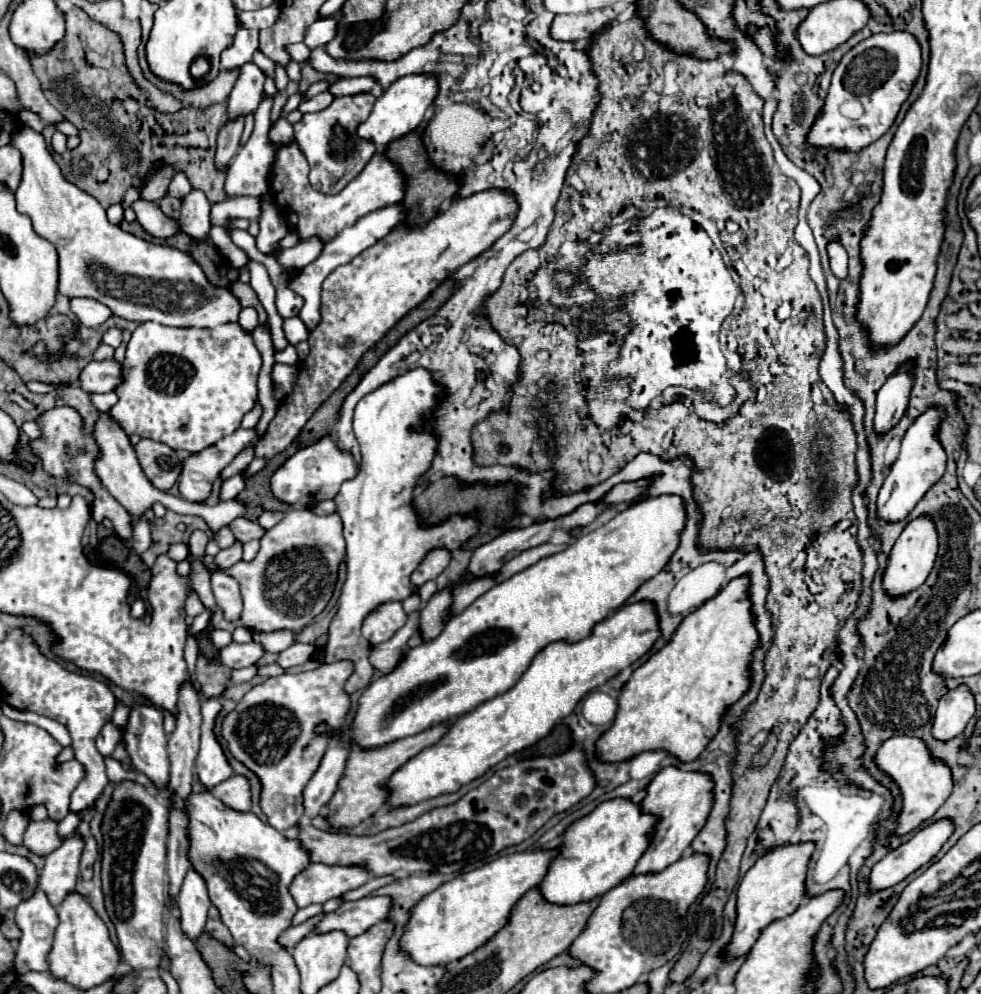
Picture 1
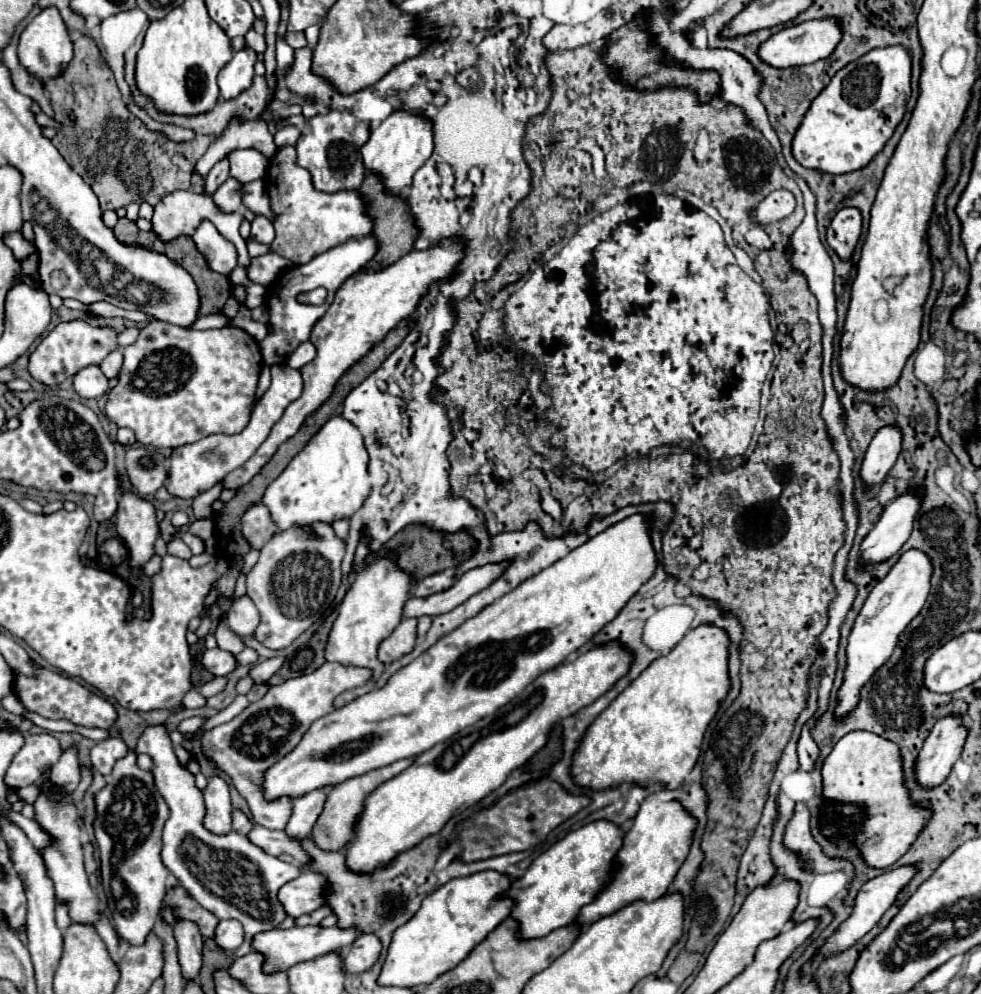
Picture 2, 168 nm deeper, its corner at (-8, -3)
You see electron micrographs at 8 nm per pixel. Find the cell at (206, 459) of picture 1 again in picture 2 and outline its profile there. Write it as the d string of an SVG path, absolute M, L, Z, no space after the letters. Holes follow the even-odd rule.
M275 365L275 369L271 369L269 389L253 403L251 419L241 433L207 435L195 443L187 443L187 445L173 449L169 457L169 469L167 469L167 483L165 483L167 491L173 497L181 497L181 499L193 499L209 491L227 473L243 465L243 461L247 461L247 457L255 453L255 449L263 443L263 437L267 437L267 429L271 429L275 421L279 421L279 417L283 415L283 409L287 409L287 405L295 401L295 397L299 397L301 391L303 391L303 381L299 381L299 371L291 369L289 365Z

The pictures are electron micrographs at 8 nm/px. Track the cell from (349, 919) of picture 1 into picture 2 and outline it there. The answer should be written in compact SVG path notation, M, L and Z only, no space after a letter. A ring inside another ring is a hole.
M291 927L291 929L269 929L263 933L257 933L251 939L251 949L259 955L263 955L263 973L271 975L277 971L287 971L289 967L301 963L301 961L309 961L315 959L319 955L343 949L347 945L351 945L351 941L355 941L357 937L357 929L339 929L339 927Z

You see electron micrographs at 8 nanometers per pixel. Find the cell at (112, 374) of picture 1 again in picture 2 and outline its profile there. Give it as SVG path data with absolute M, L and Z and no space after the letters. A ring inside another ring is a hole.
M89 365L89 367L81 369L79 373L75 373L73 387L83 399L97 399L97 397L105 395L109 389L107 377L101 373L101 369L97 365Z

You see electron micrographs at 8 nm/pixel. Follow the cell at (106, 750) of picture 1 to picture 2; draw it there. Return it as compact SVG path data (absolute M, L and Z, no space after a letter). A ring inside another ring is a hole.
M109 737L99 741L93 749L91 749L91 765L97 773L101 775L109 775L113 765L123 759L127 755L127 745L121 737Z

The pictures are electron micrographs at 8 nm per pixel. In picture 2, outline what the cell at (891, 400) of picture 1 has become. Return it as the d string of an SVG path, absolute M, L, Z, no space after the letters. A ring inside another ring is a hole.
M879 429L873 437L861 465L861 479L865 491L873 491L879 487L883 477L895 465L899 455L899 429Z

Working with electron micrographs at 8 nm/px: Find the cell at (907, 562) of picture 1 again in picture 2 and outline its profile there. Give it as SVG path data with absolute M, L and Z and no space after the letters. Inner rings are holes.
M909 549L899 557L895 567L889 571L889 575L881 579L869 593L863 609L859 611L853 623L847 641L847 667L843 673L843 683L837 691L837 707L835 707L837 719L843 719L857 707L863 685L891 657L899 641L899 635L905 631L911 619L921 611L929 595L929 579L931 579L931 561L927 561L925 553L919 553L917 549Z

